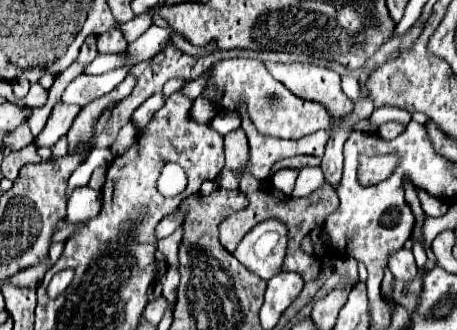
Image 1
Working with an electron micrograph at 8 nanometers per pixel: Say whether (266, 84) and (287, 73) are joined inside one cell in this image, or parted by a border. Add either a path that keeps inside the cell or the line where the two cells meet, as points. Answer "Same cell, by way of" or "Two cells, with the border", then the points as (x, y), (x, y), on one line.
Two cells, with the border (264, 64), (265, 68), (271, 73), (271, 76), (282, 82), (285, 88), (290, 90), (290, 93), (311, 102), (318, 102), (328, 110)

